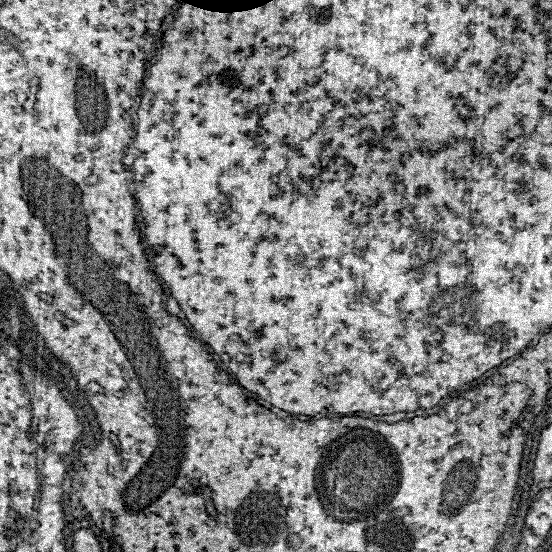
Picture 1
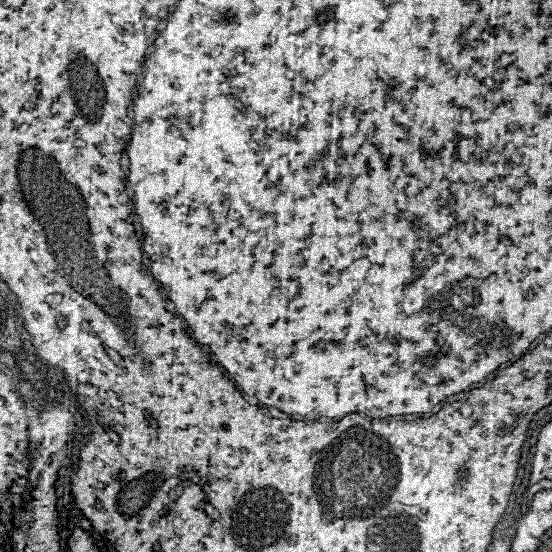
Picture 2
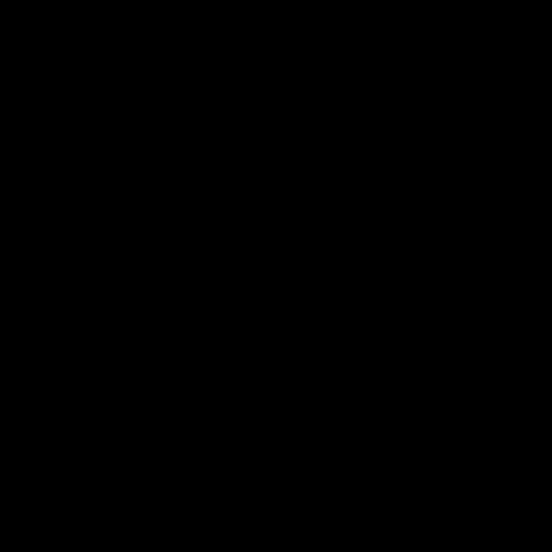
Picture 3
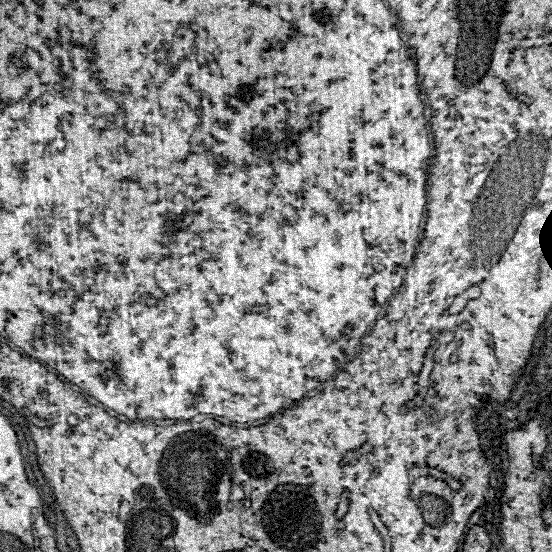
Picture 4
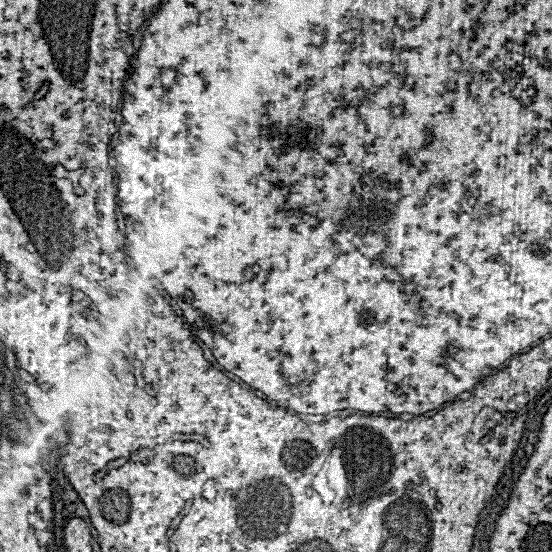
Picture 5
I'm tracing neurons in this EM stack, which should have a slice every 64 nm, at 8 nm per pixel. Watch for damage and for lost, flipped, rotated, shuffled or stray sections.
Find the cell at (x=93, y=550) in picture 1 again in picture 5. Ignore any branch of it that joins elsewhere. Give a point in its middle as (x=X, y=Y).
(x=78, y=542)

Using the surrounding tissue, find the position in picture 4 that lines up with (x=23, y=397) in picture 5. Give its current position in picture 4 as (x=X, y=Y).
(x=523, y=388)

